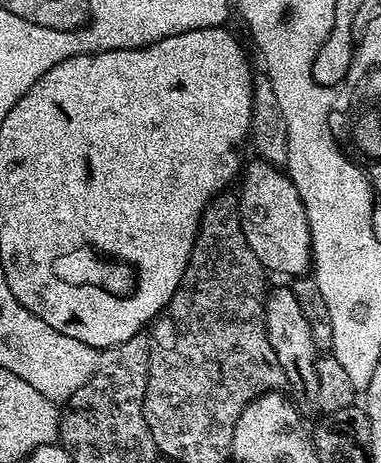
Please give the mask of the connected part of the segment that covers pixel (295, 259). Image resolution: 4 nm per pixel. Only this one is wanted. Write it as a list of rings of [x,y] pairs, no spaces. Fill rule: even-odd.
[[[265,161],[253,162],[245,164],[244,174],[240,179],[244,237],[262,266],[271,272],[283,271],[286,275],[302,275],[306,271],[307,274],[312,267],[310,222],[300,201],[300,193],[296,185],[292,185],[285,170]]]

